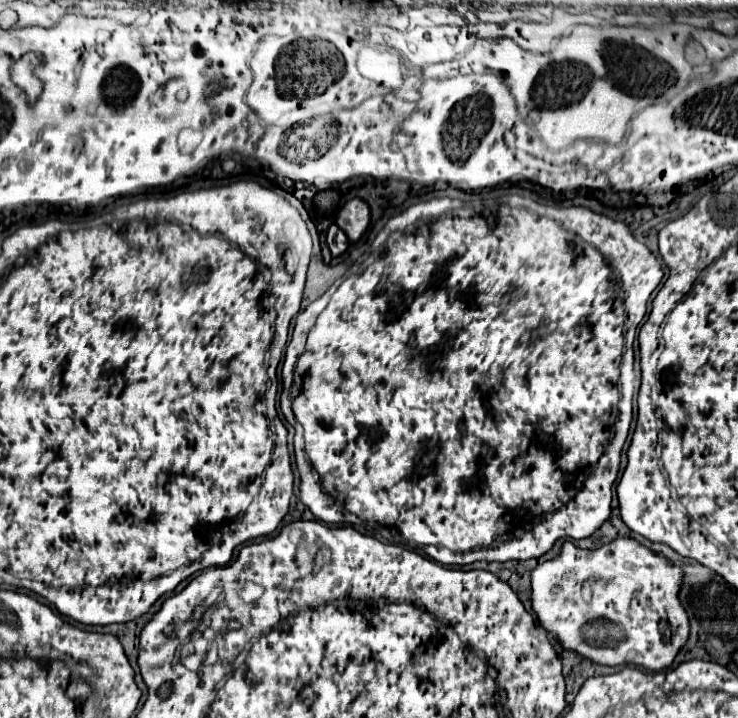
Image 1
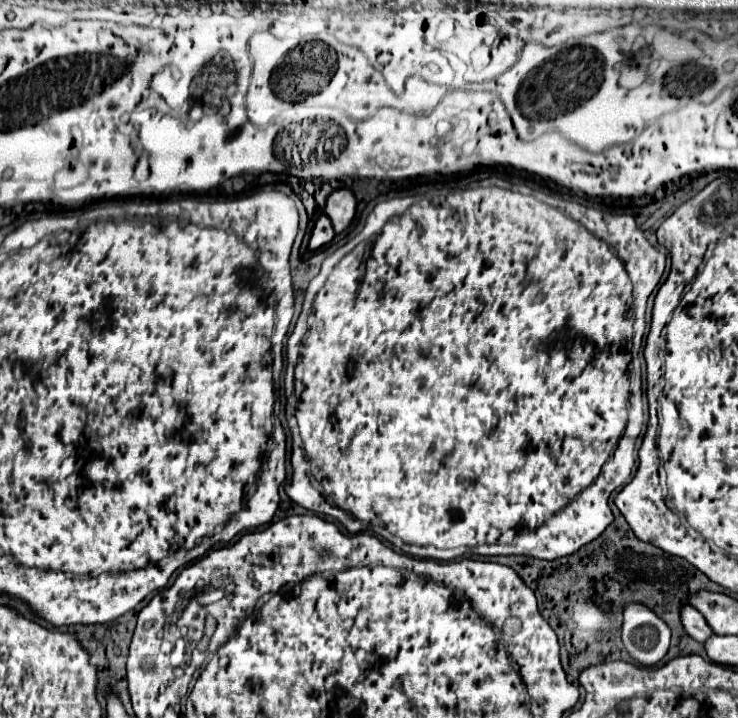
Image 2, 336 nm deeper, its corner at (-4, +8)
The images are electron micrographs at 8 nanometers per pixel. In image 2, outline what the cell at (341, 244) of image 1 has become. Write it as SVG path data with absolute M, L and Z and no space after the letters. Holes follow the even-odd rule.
M321 215L313 227L313 233L311 233L311 241L309 241L309 249L321 249L323 245L331 243L331 239L335 237L335 231L333 231L333 225L331 225L331 219L327 215Z

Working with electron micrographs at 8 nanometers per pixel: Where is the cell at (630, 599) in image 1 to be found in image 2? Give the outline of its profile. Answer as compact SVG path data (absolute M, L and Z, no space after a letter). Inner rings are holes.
M625 603L621 639L629 655L641 665L659 663L671 639L671 629L659 615L643 603Z

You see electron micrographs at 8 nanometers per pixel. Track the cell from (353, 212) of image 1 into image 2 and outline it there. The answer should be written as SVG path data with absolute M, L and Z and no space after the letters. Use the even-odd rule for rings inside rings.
M337 189L329 195L325 213L331 217L335 233L343 233L357 213L357 199L351 189Z

